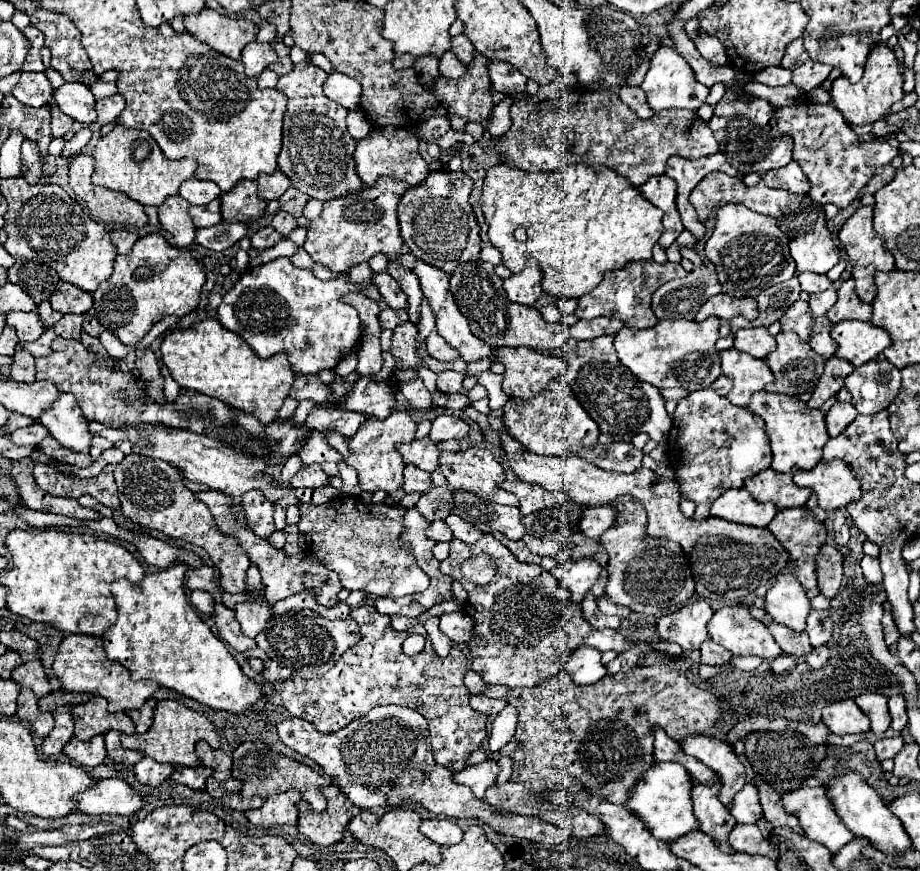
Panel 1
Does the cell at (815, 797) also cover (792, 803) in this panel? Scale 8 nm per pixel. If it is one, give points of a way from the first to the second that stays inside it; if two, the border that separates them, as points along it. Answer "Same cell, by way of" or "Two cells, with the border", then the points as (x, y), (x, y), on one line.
Same cell, by way of (803, 796)

